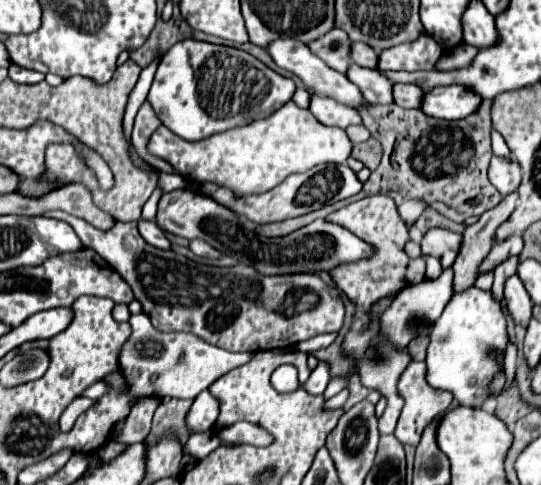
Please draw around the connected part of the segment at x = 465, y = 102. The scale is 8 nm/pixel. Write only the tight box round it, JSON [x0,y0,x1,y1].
[422,85,482,119]

